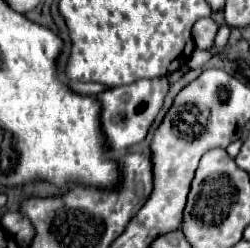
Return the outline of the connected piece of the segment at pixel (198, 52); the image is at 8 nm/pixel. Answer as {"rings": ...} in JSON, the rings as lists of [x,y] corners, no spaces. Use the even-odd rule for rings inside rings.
{"rings":[[[195,49],[195,53],[191,55],[191,59],[189,59],[187,65],[189,65],[191,69],[199,69],[199,67],[203,67],[211,57],[213,57],[211,51],[207,51],[207,49]]]}

